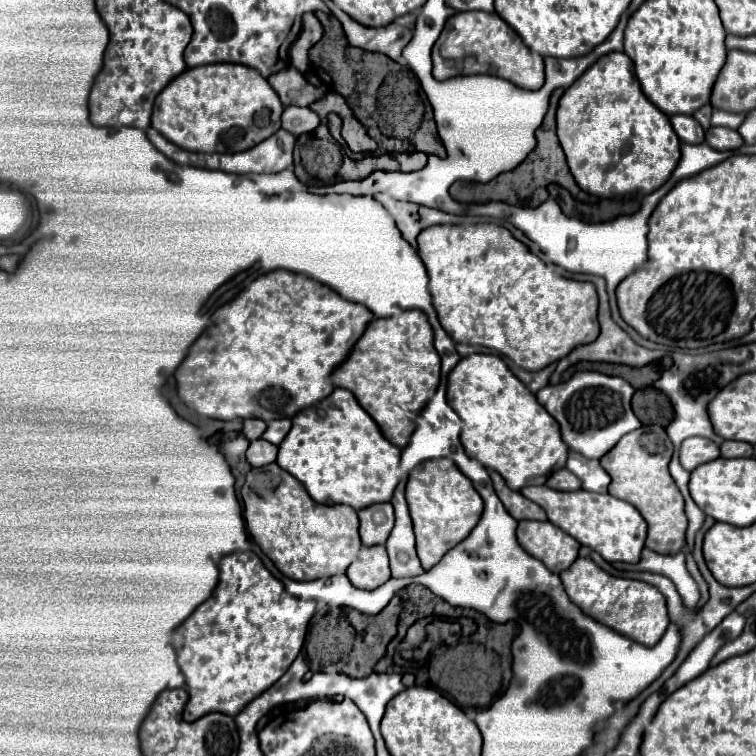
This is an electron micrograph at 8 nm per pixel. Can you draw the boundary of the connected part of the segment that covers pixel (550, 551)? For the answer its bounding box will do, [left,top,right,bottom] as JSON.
[518,522,580,574]

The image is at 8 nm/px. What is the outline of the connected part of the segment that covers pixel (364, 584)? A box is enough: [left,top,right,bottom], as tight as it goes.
[346,546,390,590]

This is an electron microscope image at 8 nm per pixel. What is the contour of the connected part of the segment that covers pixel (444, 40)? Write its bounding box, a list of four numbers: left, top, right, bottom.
[432,12,544,90]

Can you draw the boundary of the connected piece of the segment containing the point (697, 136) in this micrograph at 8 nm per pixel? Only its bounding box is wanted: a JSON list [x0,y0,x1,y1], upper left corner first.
[670,116,704,144]

